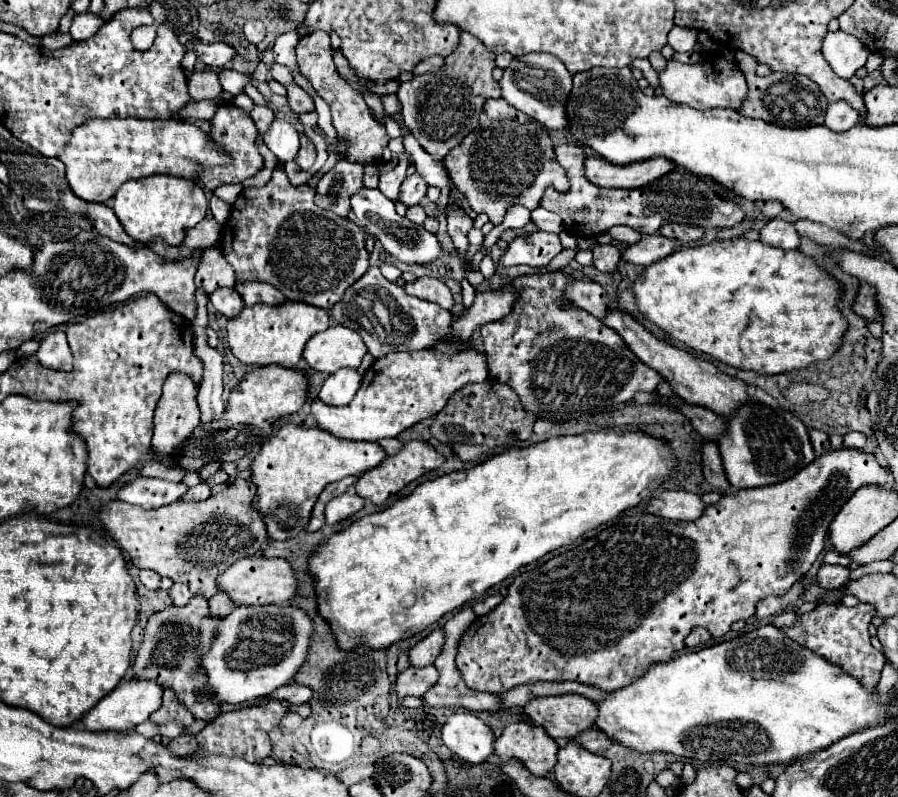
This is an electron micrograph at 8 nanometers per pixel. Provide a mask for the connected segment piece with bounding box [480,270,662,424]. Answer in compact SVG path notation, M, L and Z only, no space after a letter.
M562 270L538 276L518 276L502 286L502 290L516 292L516 304L512 312L506 318L488 322L480 328L488 356L490 378L508 384L530 414L536 414L536 418L544 418L554 424L582 422L584 418L590 418L614 404L632 400L638 392L654 392L662 380L658 372L654 372L640 358L636 358L634 352L630 352L616 330L602 324L590 312L564 300L566 286L572 286L574 282L576 280Z

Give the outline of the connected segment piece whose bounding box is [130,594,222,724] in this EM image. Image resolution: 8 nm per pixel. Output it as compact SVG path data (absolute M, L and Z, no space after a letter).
M194 594L186 606L168 604L160 612L152 614L144 628L142 646L138 648L130 666L132 680L150 678L156 680L164 690L172 690L176 698L194 714L194 720L208 724L220 716L220 702L214 702L210 694L198 694L198 690L206 690L206 674L202 674L200 668L202 654L206 654L210 648L220 620L220 616L210 616L210 604L206 598L202 598L202 594Z

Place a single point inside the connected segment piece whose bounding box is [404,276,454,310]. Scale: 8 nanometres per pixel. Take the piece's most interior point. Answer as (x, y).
(434, 290)

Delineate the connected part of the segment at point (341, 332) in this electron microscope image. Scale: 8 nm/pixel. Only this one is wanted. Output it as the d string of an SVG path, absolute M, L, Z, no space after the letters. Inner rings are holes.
M334 326L312 336L302 356L310 368L332 374L340 368L358 368L366 352L366 344L358 332Z

